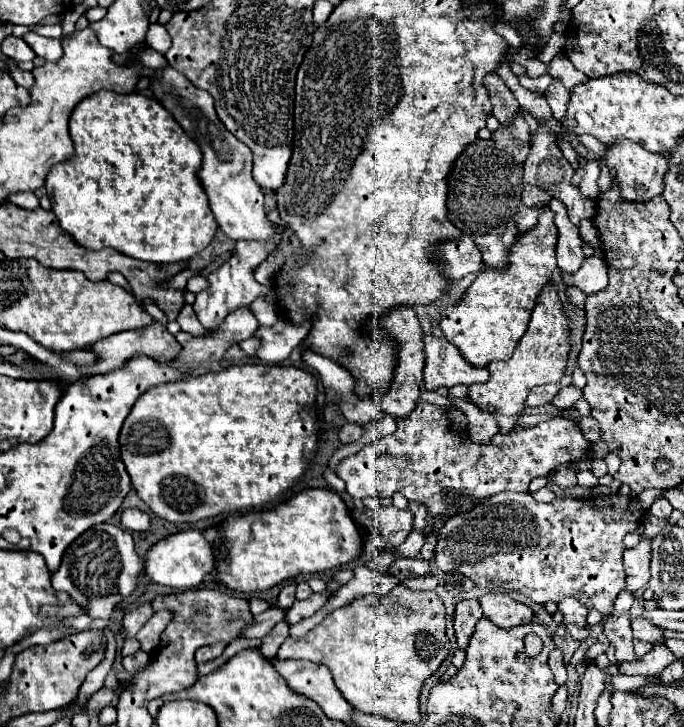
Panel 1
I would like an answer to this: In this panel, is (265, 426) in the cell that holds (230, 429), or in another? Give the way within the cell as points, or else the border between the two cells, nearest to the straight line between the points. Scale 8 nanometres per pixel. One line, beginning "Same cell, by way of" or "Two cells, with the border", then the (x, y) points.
Same cell, by way of (248, 426)

